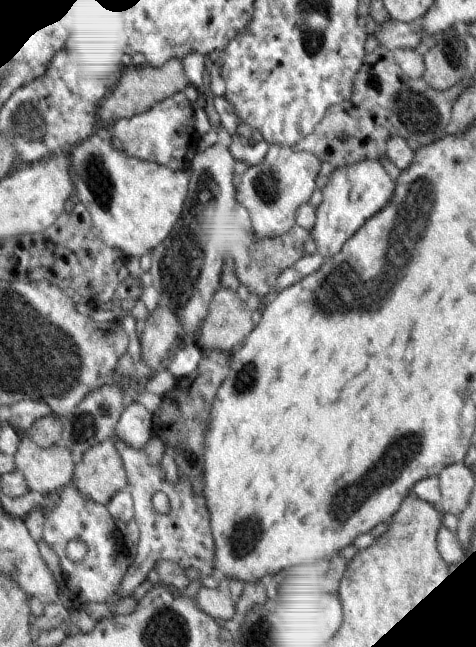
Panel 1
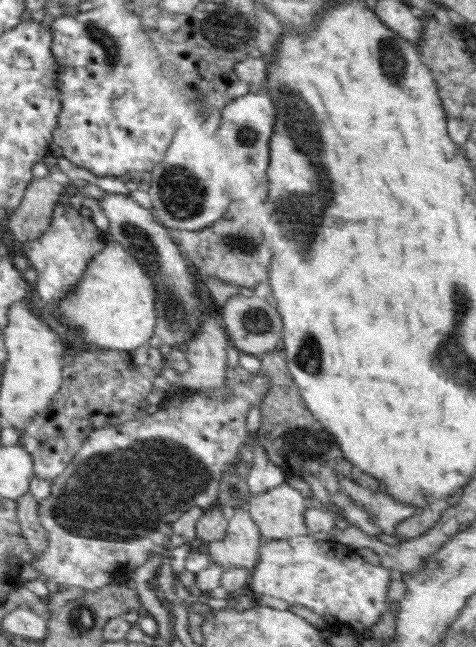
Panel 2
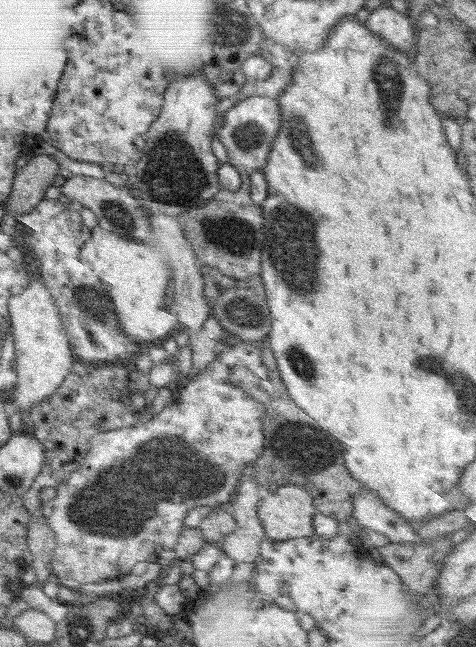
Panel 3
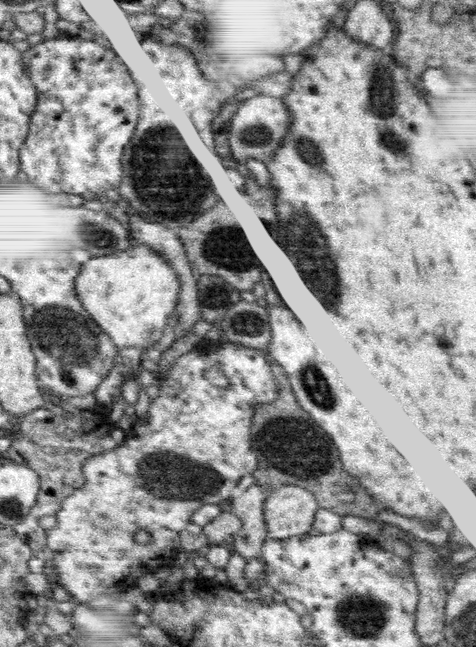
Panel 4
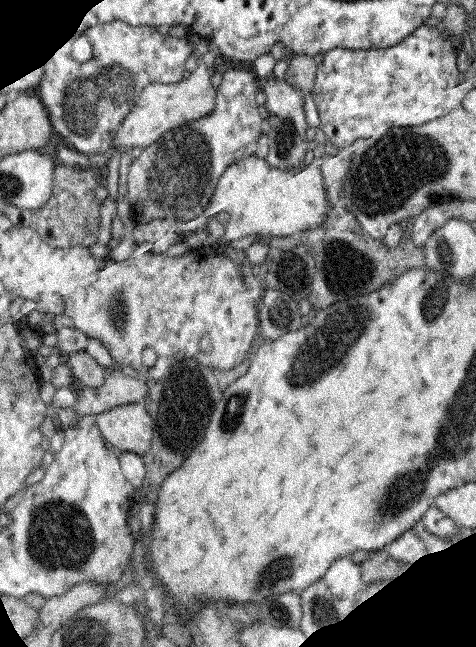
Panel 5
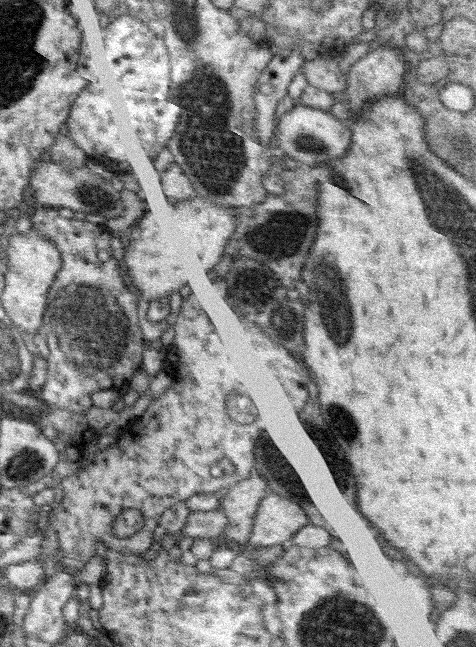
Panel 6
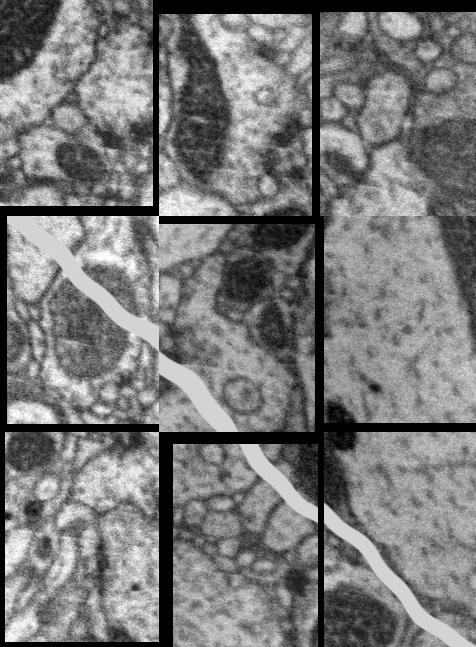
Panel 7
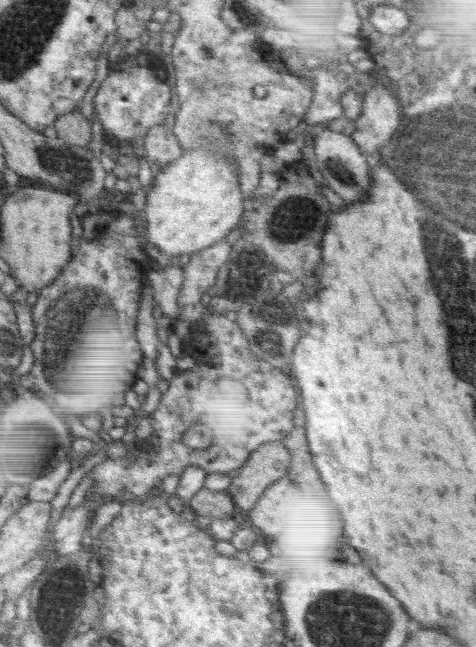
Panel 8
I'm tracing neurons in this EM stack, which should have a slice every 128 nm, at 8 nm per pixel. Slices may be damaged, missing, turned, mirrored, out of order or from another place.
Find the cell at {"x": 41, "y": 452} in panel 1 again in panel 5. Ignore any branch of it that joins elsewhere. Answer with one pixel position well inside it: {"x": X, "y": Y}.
{"x": 119, "y": 389}

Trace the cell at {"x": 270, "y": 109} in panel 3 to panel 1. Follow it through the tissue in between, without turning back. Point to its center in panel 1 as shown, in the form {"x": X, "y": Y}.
{"x": 353, "y": 195}

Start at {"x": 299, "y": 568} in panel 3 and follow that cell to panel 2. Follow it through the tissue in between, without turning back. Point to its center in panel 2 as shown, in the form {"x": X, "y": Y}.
{"x": 351, "y": 595}

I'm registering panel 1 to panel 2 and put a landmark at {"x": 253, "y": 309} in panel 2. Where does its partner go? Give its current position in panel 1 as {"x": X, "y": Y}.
{"x": 236, "y": 315}

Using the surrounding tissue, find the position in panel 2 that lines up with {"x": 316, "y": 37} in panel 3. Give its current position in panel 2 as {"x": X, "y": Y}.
{"x": 322, "y": 39}

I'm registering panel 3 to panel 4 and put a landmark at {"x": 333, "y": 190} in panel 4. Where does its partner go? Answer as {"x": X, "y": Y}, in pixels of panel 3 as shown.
{"x": 328, "y": 202}

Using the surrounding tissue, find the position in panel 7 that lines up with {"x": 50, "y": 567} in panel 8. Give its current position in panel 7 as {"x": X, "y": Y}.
{"x": 47, "y": 569}

